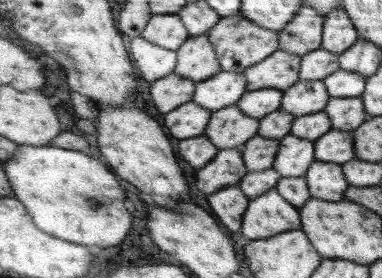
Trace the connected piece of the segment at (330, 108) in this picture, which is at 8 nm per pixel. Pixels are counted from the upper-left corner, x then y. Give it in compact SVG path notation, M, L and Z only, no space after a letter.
M361 96L350 98L331 98L325 109L330 119L331 129L351 132L366 121L366 108Z

